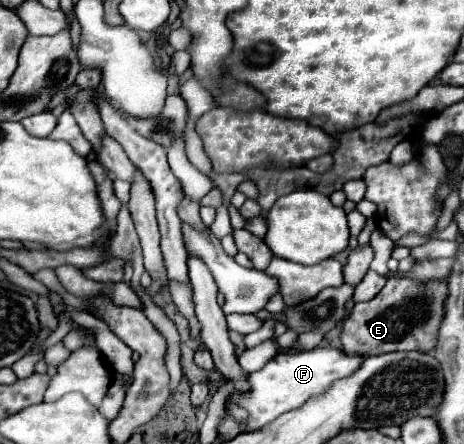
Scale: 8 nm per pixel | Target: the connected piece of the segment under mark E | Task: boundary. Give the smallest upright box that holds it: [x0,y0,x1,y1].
[342,278,448,358]

